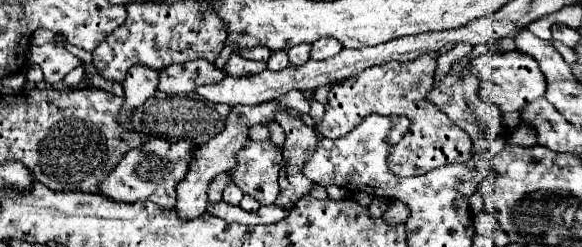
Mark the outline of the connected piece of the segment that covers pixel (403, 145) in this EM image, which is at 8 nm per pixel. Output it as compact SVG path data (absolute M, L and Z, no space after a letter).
M435 53L423 55L417 61L409 63L383 63L361 71L355 77L349 77L343 83L335 83L329 91L329 101L325 105L325 115L321 121L321 133L329 139L337 139L347 135L355 125L359 125L369 113L391 115L399 113L409 117L411 129L403 139L393 147L389 161L391 171L403 177L423 175L431 169L463 163L471 157L471 139L459 129L435 103L427 99L427 91L433 87L433 71L435 71Z

